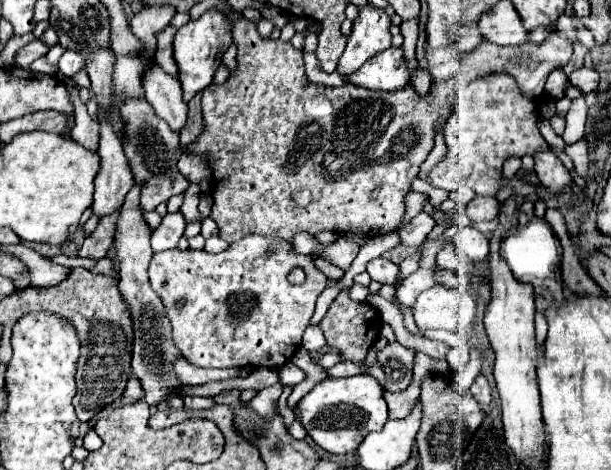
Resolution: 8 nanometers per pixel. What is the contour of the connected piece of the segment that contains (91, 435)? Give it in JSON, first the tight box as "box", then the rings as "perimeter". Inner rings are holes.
{"box":[83,428,103,450],"perimeter":[[[91,428],[87,434],[85,434],[85,438],[83,438],[83,448],[85,450],[99,450],[103,446],[103,440],[97,436],[97,432]]]}

